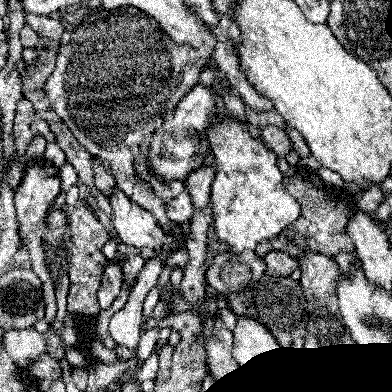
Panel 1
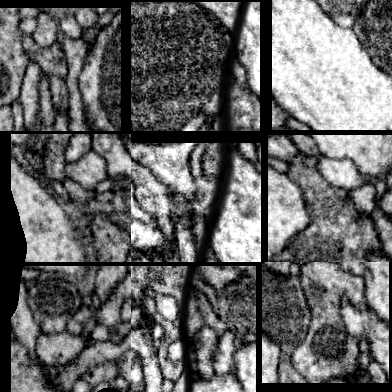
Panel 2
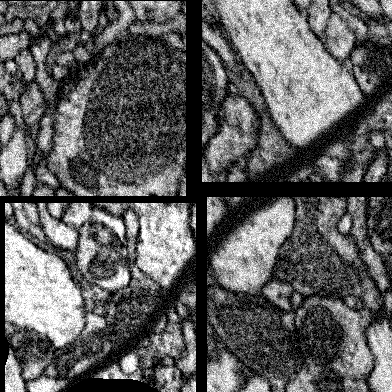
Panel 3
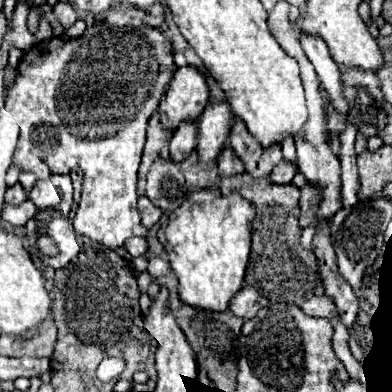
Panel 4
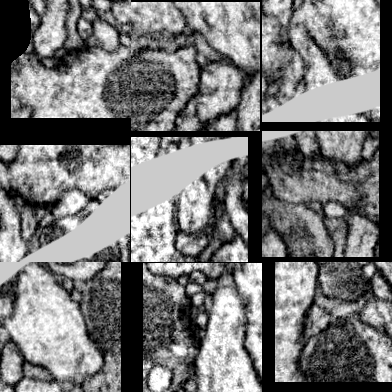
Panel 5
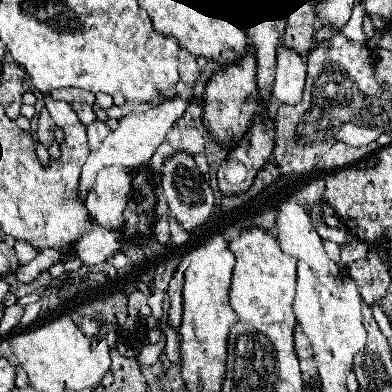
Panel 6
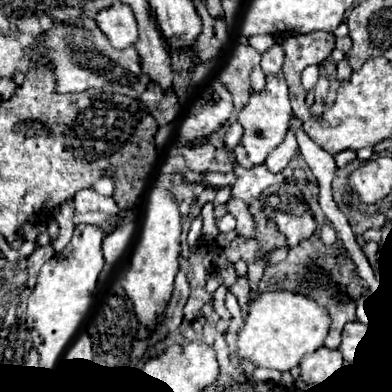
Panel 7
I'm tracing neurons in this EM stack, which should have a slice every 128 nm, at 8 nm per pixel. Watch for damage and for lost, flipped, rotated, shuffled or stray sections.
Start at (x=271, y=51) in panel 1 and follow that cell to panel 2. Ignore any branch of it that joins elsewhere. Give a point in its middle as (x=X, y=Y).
(x=315, y=68)

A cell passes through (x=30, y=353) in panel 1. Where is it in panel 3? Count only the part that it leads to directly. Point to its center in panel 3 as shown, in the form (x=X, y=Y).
(x=46, y=391)

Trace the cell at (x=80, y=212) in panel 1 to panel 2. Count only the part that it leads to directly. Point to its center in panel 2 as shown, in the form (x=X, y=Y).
(x=112, y=246)

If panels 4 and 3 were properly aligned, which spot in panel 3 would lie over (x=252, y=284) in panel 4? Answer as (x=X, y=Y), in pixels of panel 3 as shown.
(x=292, y=279)

